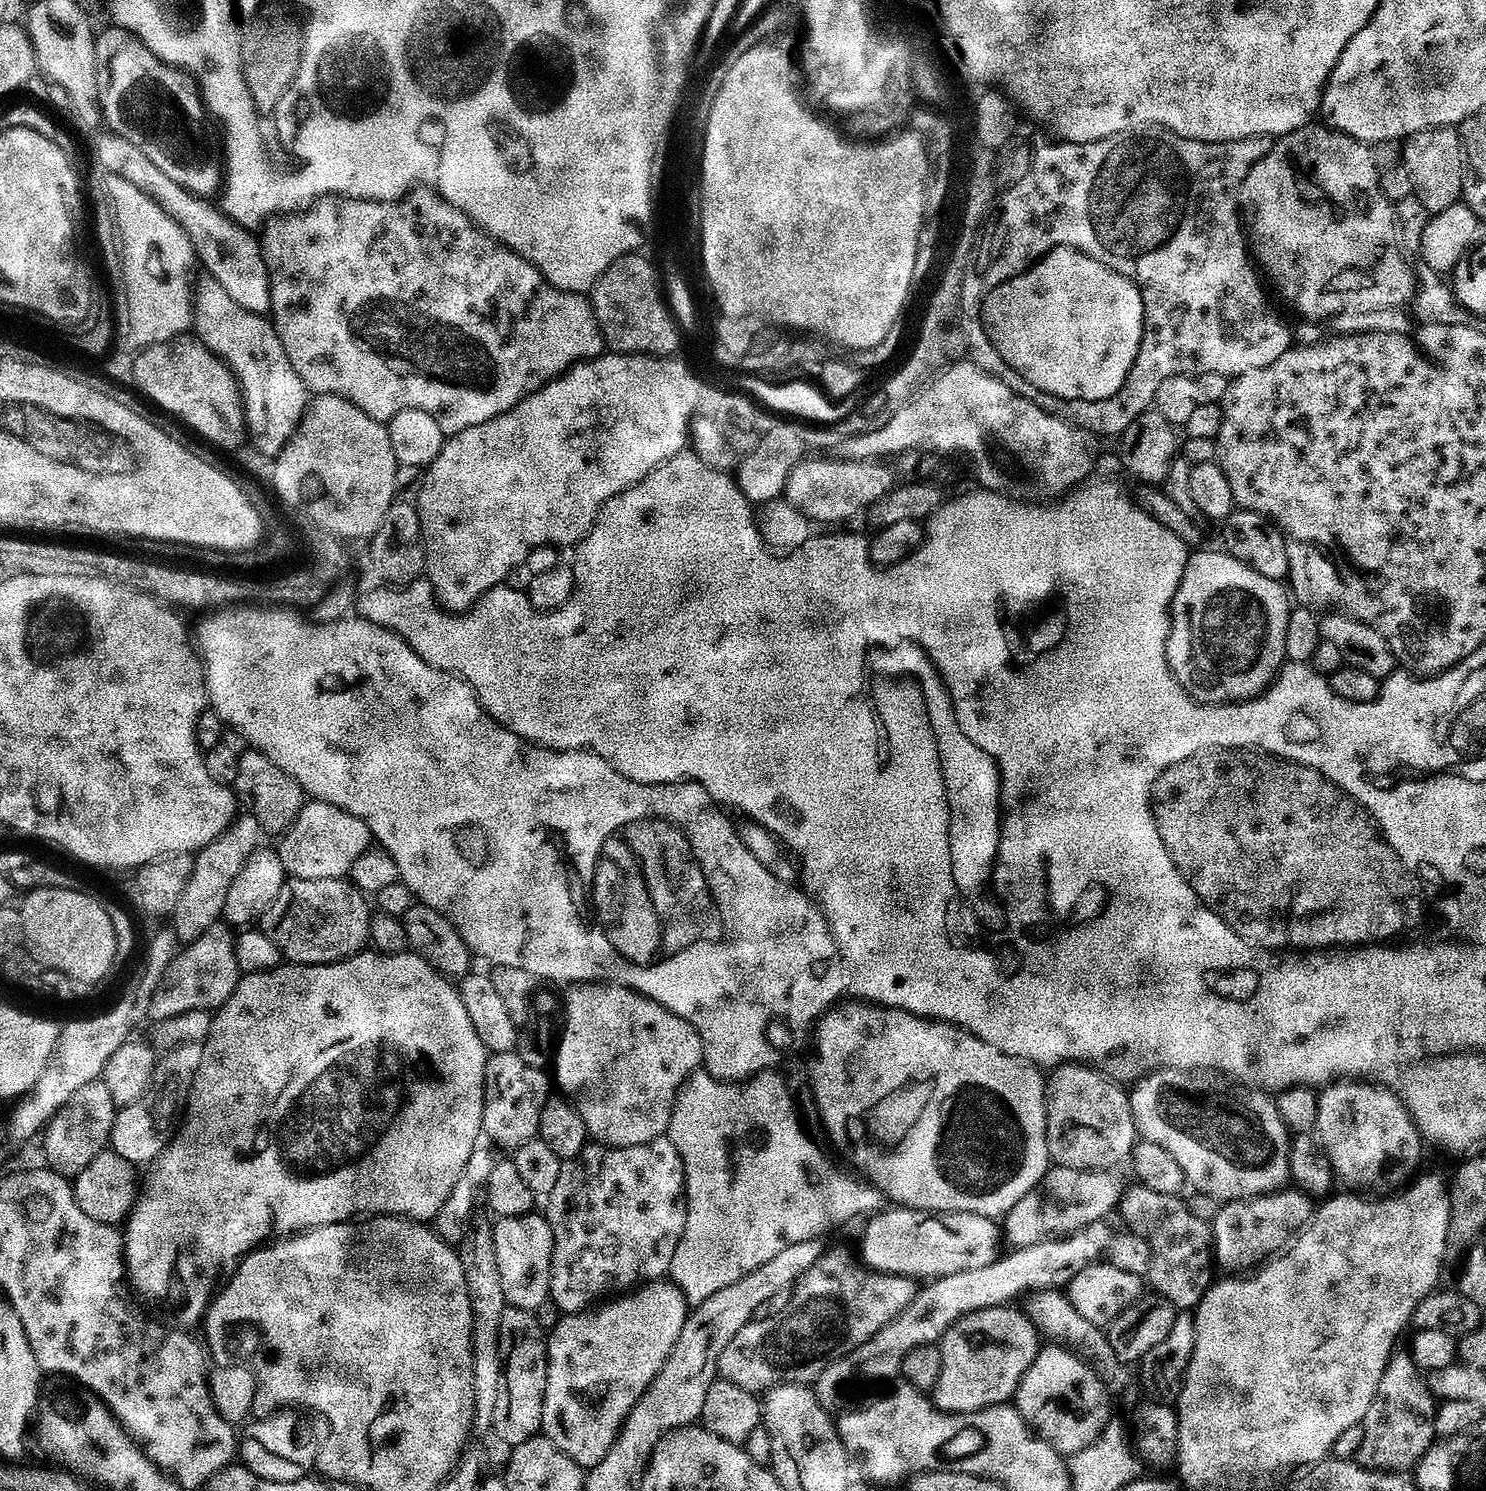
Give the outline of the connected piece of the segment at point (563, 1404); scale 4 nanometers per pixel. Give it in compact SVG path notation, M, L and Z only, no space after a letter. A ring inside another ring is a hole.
M616 1298L608 1302L613 1304L600 1306L605 1308L597 1307L595 1311L564 1316L552 1336L547 1337L548 1385L542 1430L552 1439L549 1441L555 1447L565 1452L583 1470L591 1470L606 1458L628 1416L639 1405L639 1400L668 1360L670 1345L678 1332L670 1322L668 1311L657 1310L650 1302L639 1304L636 1300L628 1299L632 1298Z

